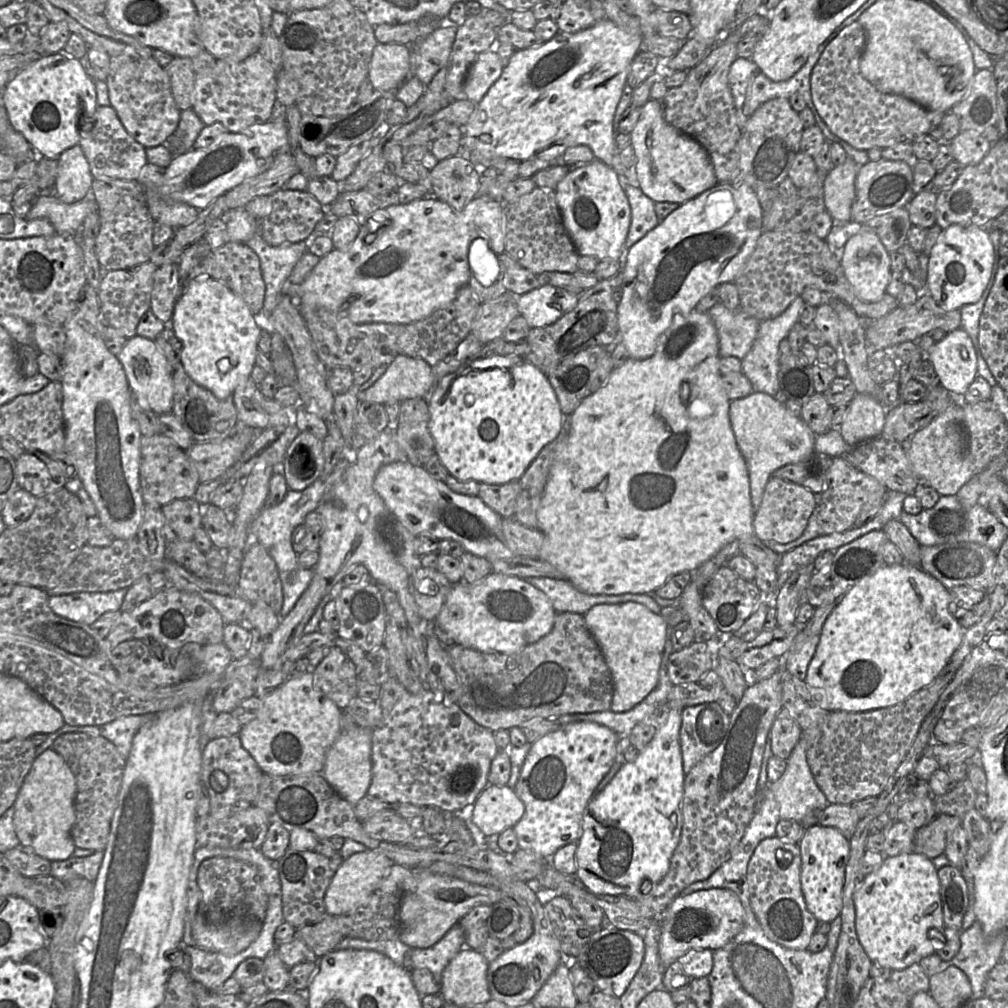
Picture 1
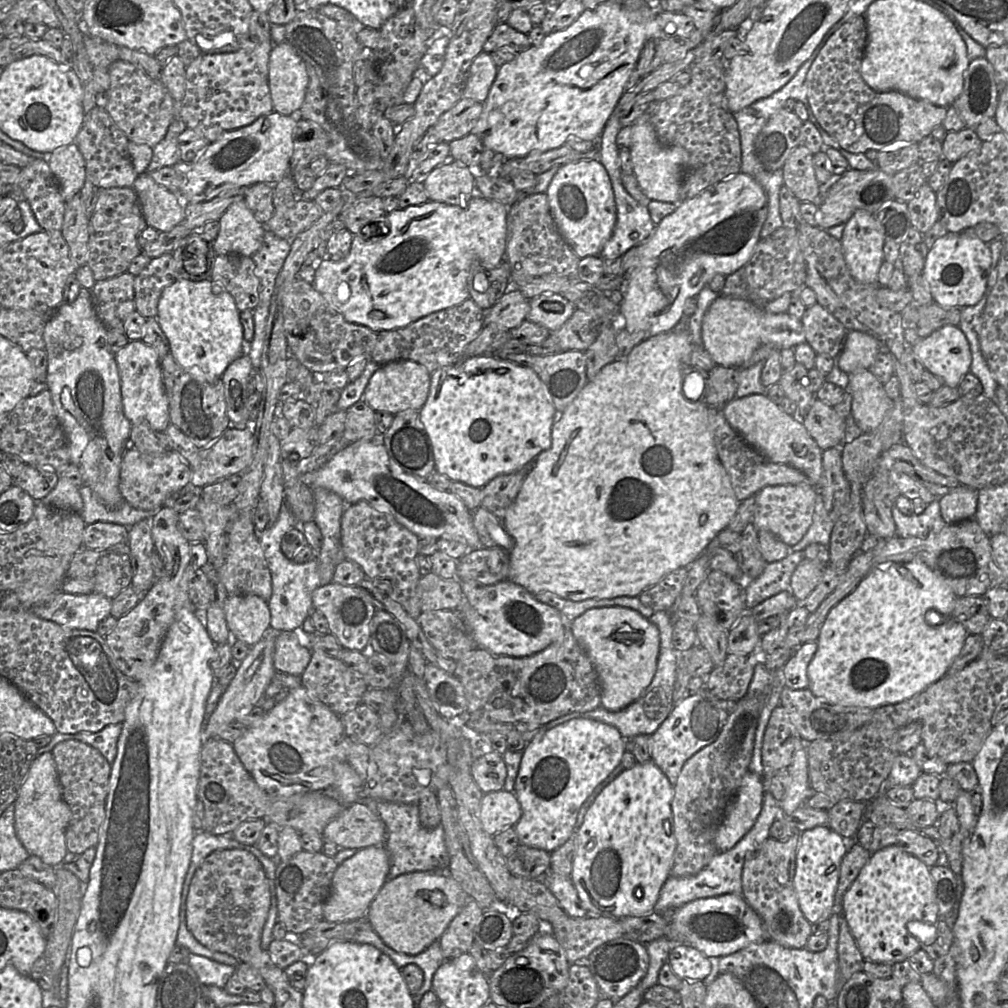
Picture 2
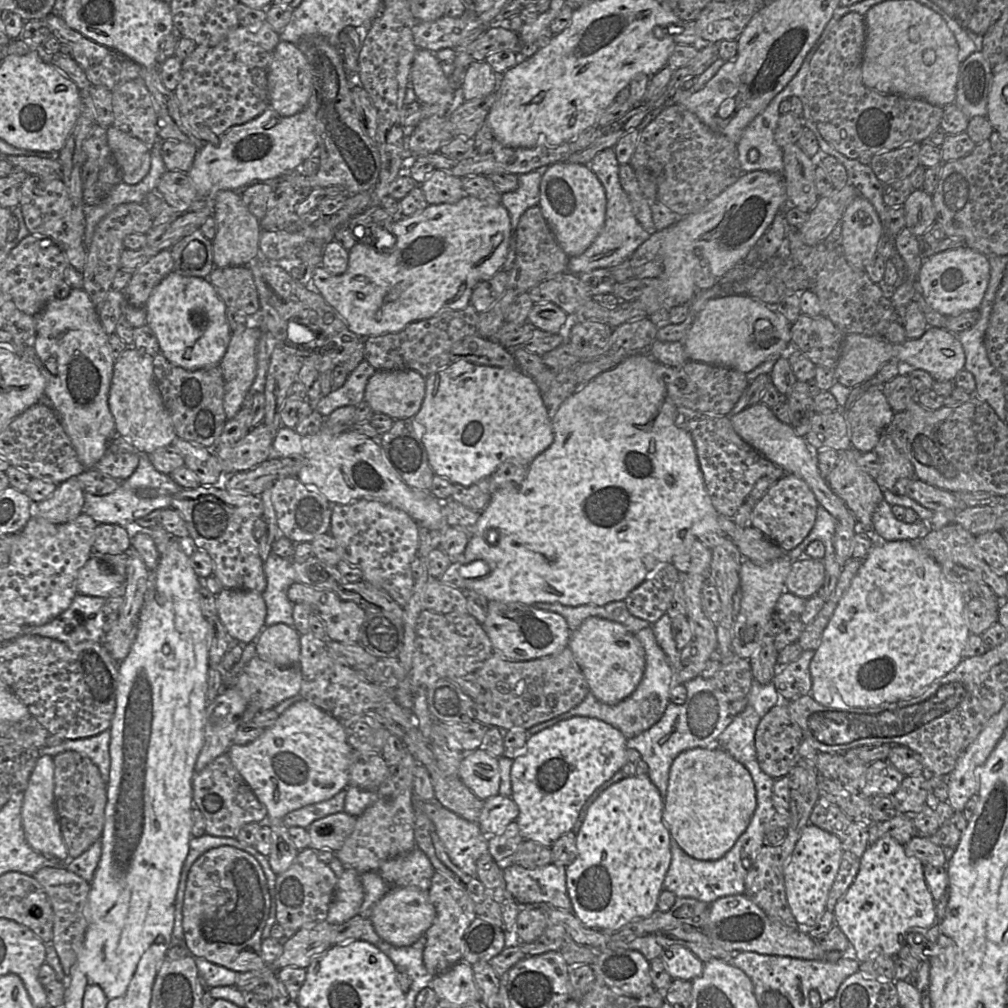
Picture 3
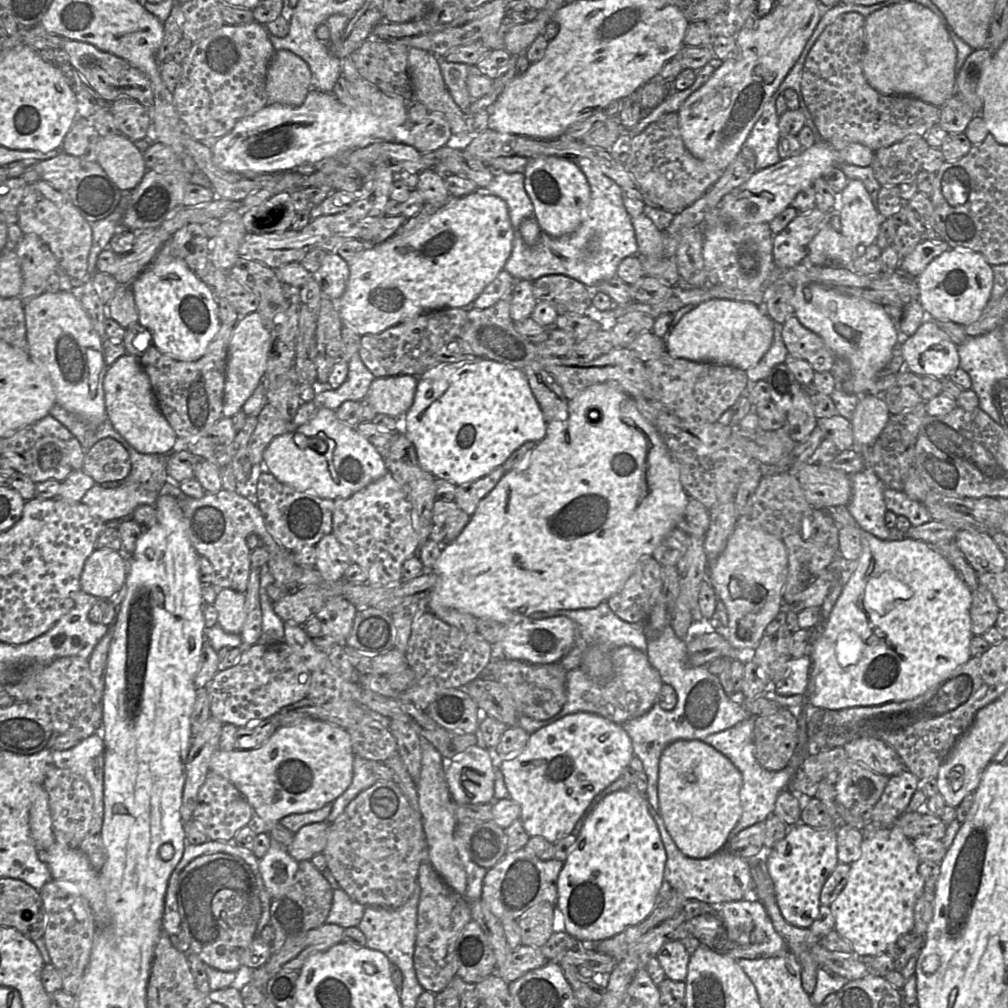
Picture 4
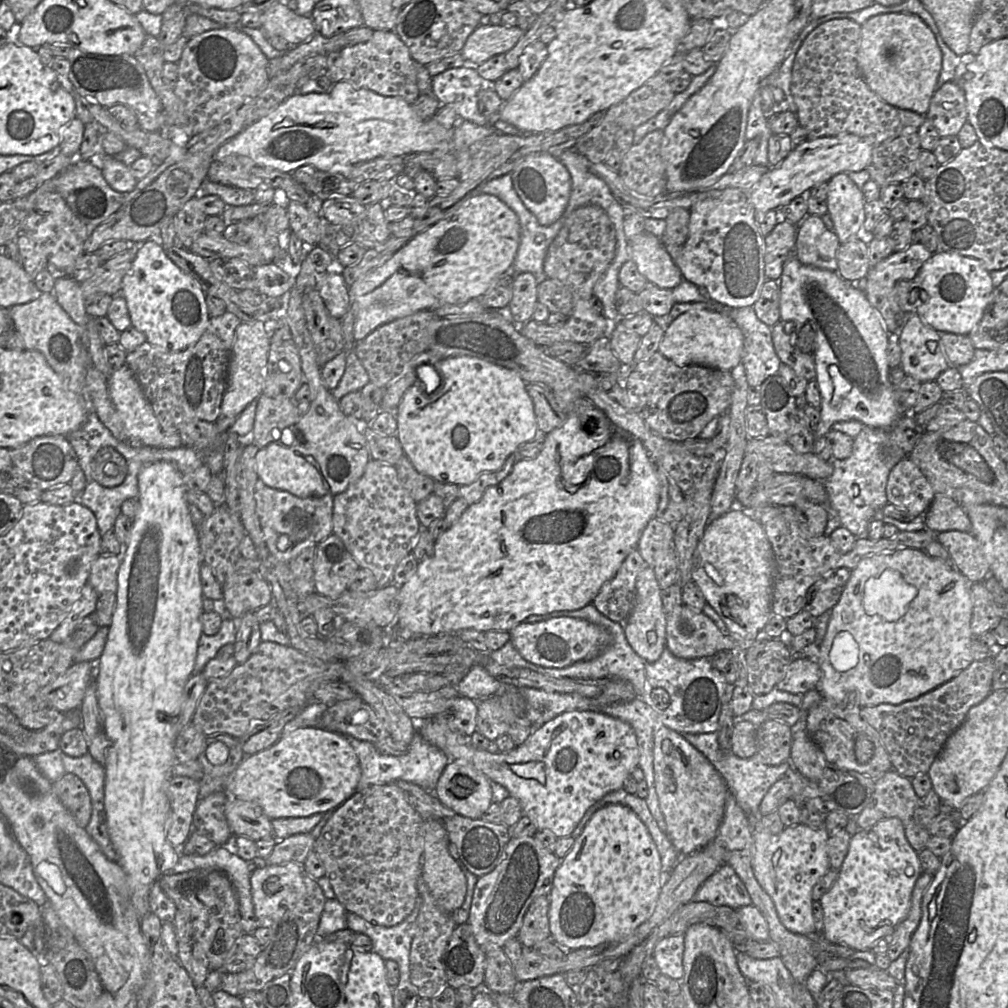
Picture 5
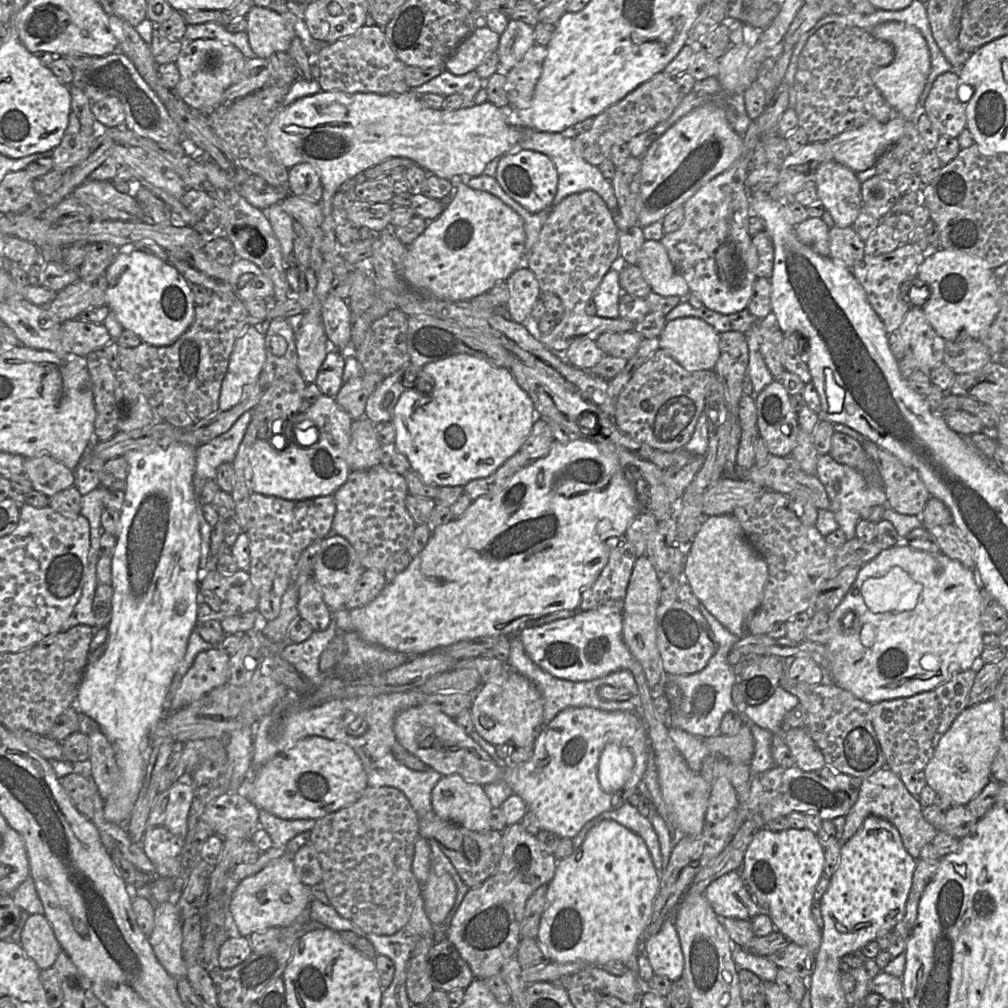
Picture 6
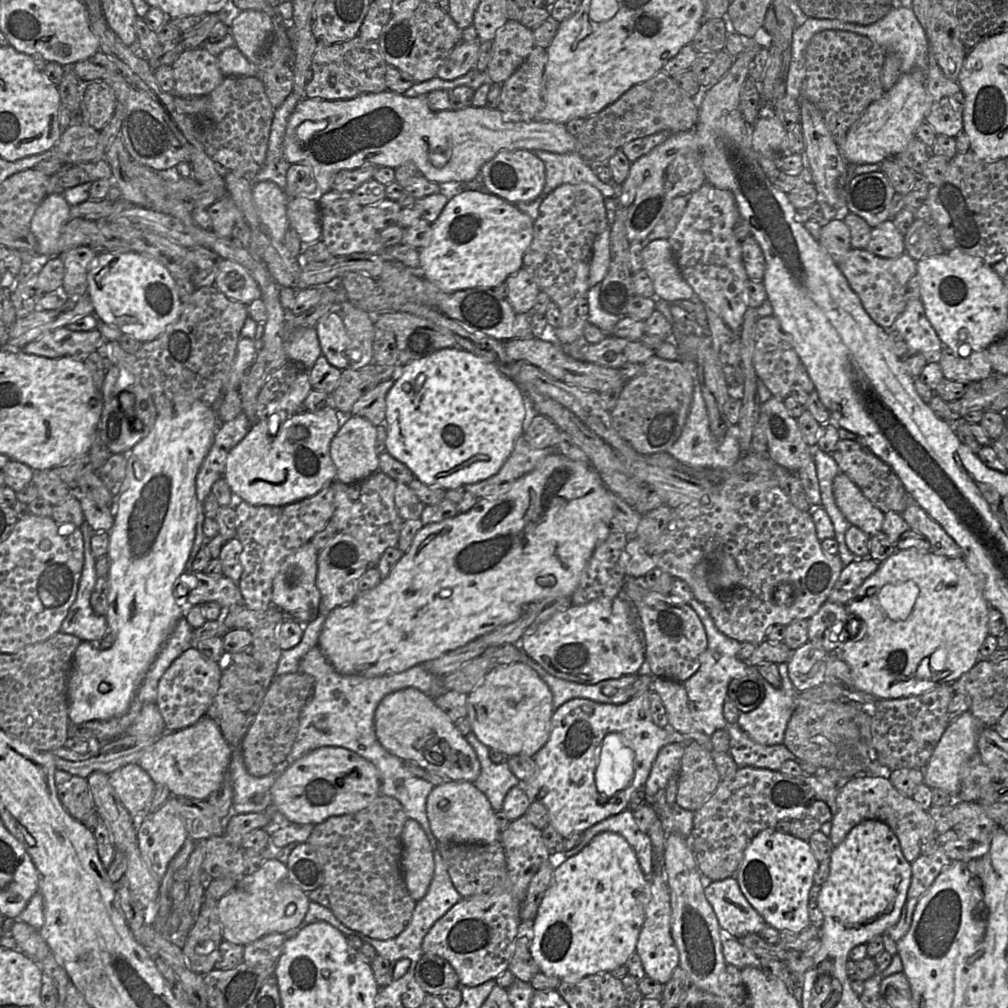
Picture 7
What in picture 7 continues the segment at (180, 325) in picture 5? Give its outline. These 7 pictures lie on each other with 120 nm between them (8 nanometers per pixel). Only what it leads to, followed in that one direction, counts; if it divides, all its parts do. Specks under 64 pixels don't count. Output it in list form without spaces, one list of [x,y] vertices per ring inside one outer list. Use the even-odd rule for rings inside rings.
[[[133,251],[97,253],[88,266],[87,294],[99,320],[141,343],[159,337],[181,312],[181,299],[170,271],[156,259]]]

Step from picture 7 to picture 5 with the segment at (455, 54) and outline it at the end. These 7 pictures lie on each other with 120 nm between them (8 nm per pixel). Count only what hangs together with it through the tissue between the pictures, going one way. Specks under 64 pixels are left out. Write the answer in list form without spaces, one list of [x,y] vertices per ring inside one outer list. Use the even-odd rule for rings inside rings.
[[[480,24],[468,37],[460,54],[467,64],[479,66],[498,54],[505,54],[524,35],[519,27]]]

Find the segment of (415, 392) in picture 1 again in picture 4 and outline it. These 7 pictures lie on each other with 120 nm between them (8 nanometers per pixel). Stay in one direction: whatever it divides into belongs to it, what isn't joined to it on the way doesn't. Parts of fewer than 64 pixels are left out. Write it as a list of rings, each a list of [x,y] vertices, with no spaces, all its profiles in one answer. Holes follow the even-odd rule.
[[[409,374],[375,377],[367,396],[377,414],[396,417],[405,414],[413,404],[417,382],[418,376]]]

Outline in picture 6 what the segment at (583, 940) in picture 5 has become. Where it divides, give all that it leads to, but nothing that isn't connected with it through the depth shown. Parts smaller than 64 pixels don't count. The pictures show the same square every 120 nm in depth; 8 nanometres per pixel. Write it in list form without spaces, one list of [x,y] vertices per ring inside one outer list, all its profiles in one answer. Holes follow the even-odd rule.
[[[603,820],[591,828],[580,847],[574,849],[568,857],[558,860],[555,875],[547,885],[546,906],[540,919],[537,942],[545,951],[549,961],[557,963],[582,961],[588,966],[603,966],[610,961],[619,961],[630,971],[637,971],[637,956],[643,954],[644,942],[641,942],[641,936],[653,911],[653,902],[659,888],[660,874],[653,864],[645,842],[637,834],[613,820]]]

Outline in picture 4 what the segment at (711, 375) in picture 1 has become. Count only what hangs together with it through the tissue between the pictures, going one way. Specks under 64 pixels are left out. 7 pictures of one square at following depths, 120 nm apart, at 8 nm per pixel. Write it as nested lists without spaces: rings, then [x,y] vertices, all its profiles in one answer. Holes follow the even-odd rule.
[[[592,385],[568,401],[565,419],[547,424],[546,437],[480,501],[461,534],[453,542],[442,544],[442,553],[432,569],[437,582],[427,597],[427,610],[433,612],[434,609],[453,608],[477,618],[487,617],[505,623],[514,617],[530,616],[536,612],[595,608],[623,588],[643,555],[653,554],[663,538],[677,526],[678,518],[685,510],[688,500],[689,496],[680,482],[677,463],[656,428],[639,412],[633,399],[617,385]]]

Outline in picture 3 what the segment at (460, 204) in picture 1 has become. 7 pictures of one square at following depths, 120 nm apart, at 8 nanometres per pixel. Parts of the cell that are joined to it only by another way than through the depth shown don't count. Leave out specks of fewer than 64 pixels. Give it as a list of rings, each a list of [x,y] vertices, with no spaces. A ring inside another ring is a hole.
[[[434,169],[420,187],[428,204],[456,203],[468,195],[461,177],[440,169]]]

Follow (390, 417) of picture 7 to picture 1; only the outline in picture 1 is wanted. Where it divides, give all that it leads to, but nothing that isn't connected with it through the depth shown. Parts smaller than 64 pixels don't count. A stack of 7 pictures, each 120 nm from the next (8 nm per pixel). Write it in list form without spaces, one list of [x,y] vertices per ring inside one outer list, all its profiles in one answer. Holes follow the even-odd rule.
[[[495,356],[468,362],[456,372],[443,377],[428,395],[427,403],[430,415],[428,428],[433,438],[435,453],[449,474],[461,481],[473,480],[486,484],[506,484],[519,481],[541,450],[557,438],[562,427],[563,413],[547,375],[527,361],[525,357]]]

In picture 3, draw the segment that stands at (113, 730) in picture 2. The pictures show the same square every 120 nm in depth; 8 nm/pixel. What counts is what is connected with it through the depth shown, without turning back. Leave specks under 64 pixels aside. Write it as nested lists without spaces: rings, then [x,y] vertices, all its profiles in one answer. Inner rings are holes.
[[[109,729],[103,732],[80,739],[63,739],[57,746],[42,747],[39,752],[40,755],[50,755],[55,757],[59,753],[65,751],[75,751],[89,758],[99,769],[102,779],[107,784],[110,769],[110,744],[111,732]]]

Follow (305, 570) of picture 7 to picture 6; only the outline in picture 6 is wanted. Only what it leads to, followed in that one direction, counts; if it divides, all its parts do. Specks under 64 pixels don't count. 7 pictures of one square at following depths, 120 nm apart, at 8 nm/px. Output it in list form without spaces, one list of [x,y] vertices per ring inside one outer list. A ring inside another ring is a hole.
[[[313,578],[308,579],[299,588],[299,617],[307,621],[314,631],[324,631],[332,620],[332,611],[324,602]]]

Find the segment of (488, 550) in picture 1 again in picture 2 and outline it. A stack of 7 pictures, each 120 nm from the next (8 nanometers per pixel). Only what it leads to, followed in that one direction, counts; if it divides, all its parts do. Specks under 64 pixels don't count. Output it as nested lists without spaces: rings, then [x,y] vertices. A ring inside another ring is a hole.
[[[374,438],[349,444],[318,470],[305,473],[300,480],[311,487],[335,492],[347,504],[366,501],[379,511],[391,514],[419,538],[453,539],[467,545],[469,550],[482,547],[472,511],[463,501],[450,491],[434,488],[427,479],[408,474],[393,465],[382,441],[374,441]]]

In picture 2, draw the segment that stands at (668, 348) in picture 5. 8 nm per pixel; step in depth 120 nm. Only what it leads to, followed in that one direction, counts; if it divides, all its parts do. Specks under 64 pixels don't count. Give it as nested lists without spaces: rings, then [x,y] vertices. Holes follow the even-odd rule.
[[[722,296],[712,302],[702,320],[701,337],[705,350],[716,365],[739,368],[759,347],[783,350],[806,343],[801,320],[796,320],[787,313],[768,313],[763,307],[748,300]]]

